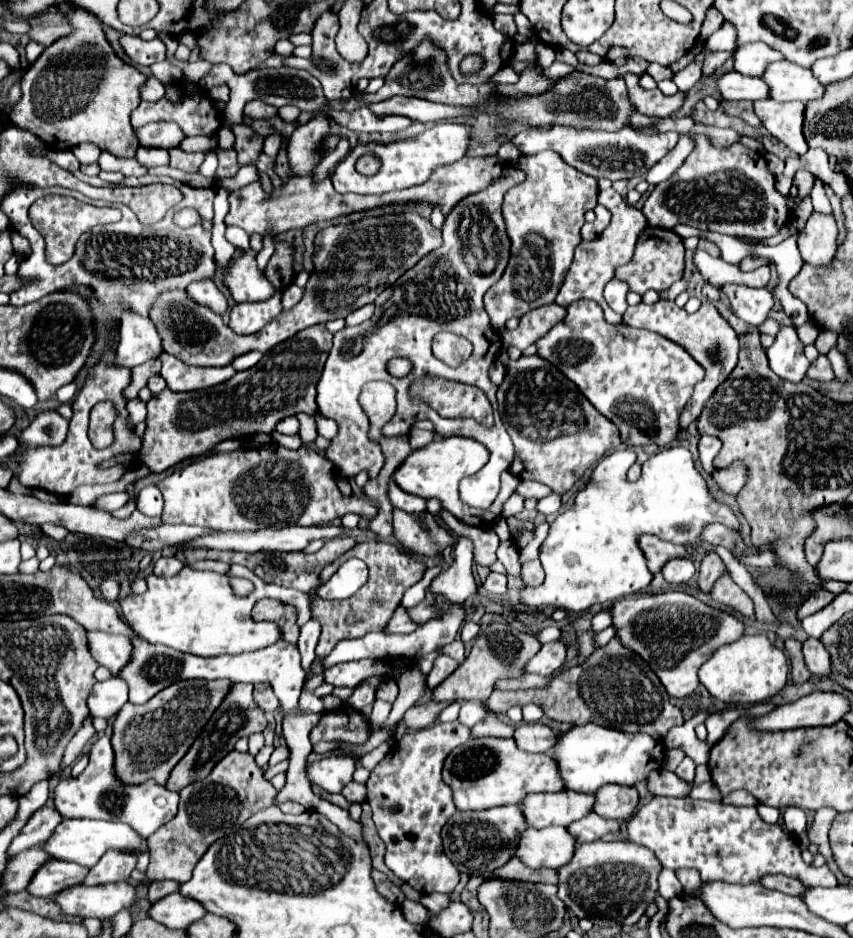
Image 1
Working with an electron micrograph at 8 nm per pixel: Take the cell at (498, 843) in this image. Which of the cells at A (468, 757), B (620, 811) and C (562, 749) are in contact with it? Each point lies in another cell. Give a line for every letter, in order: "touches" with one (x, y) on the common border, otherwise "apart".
A: touches (487, 808)
B: apart
C: apart

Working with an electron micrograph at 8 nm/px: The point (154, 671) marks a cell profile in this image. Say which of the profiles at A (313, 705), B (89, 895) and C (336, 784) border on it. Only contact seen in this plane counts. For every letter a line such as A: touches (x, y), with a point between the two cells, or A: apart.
A: touches (304, 711)
B: apart
C: touches (307, 776)

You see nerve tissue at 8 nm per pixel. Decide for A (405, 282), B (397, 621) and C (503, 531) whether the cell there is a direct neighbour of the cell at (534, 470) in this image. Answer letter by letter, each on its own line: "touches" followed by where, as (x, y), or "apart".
A: touches (502, 421)
B: apart
C: apart

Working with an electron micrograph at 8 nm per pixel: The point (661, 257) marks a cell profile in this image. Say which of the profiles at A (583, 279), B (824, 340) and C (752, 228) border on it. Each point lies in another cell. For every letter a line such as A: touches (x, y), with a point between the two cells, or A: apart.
A: touches (632, 253)
B: apart
C: touches (660, 227)

